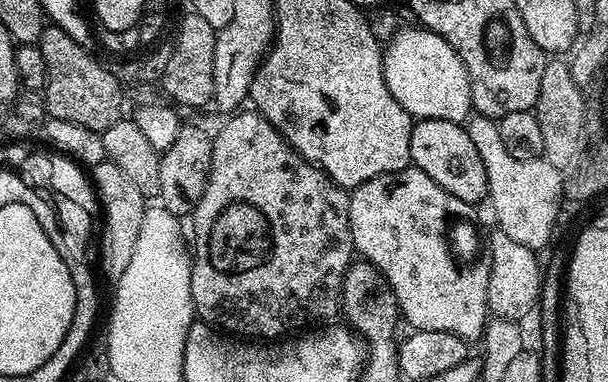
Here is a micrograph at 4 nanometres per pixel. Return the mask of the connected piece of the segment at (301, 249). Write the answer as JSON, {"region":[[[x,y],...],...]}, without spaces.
{"region":[[[256,109],[238,110],[230,114],[229,119],[217,135],[212,136],[213,152],[211,153],[211,169],[209,184],[199,197],[197,208],[191,212],[193,219],[193,243],[191,239],[191,297],[196,318],[220,329],[233,337],[252,337],[257,341],[277,341],[290,333],[312,328],[314,325],[325,325],[338,318],[341,310],[341,286],[345,280],[345,270],[354,262],[355,248],[349,224],[350,192],[335,181],[331,181],[321,168],[307,162],[298,151],[293,150],[285,138],[278,133]]]}

